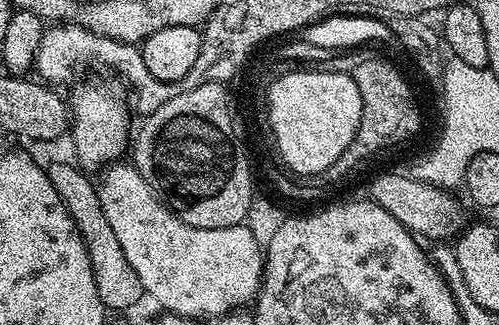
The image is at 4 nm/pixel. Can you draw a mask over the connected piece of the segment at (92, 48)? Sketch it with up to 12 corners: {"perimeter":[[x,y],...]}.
{"perimeter":[[76,23],[45,30],[34,71],[71,84],[95,63],[117,71],[140,117],[195,88],[158,81],[139,46]]}

